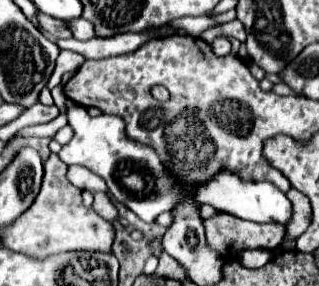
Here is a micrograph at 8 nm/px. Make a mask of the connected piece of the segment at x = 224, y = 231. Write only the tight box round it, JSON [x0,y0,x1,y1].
[205,214,285,260]

